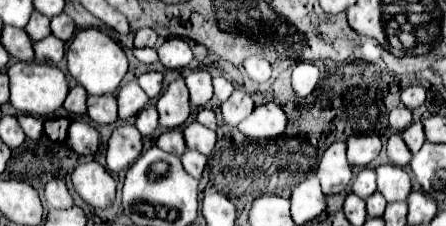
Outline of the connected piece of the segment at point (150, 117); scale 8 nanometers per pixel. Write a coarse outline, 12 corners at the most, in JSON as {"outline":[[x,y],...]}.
{"outline":[[147,105],[135,121],[141,135],[159,127],[157,109]]}

